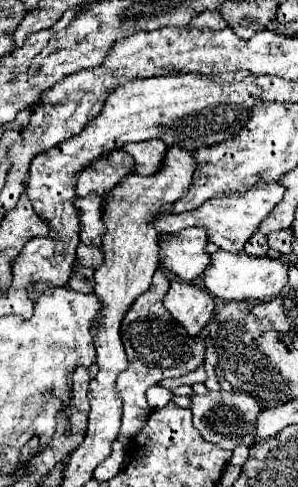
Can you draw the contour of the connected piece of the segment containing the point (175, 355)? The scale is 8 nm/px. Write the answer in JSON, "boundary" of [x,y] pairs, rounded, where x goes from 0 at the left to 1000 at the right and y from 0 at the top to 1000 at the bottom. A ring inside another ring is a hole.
{"boundary":[[[523,554],[510,571],[510,587],[450,616],[409,657],[409,702],[430,731],[430,756],[396,768],[396,809],[409,817],[409,875],[396,891],[396,908],[436,912],[456,891],[483,879],[503,838],[490,830],[490,801],[530,789],[550,776],[617,772],[658,760],[685,739],[685,706],[664,690],[638,690],[550,632],[544,612],[570,591],[570,571],[557,554]]]}

